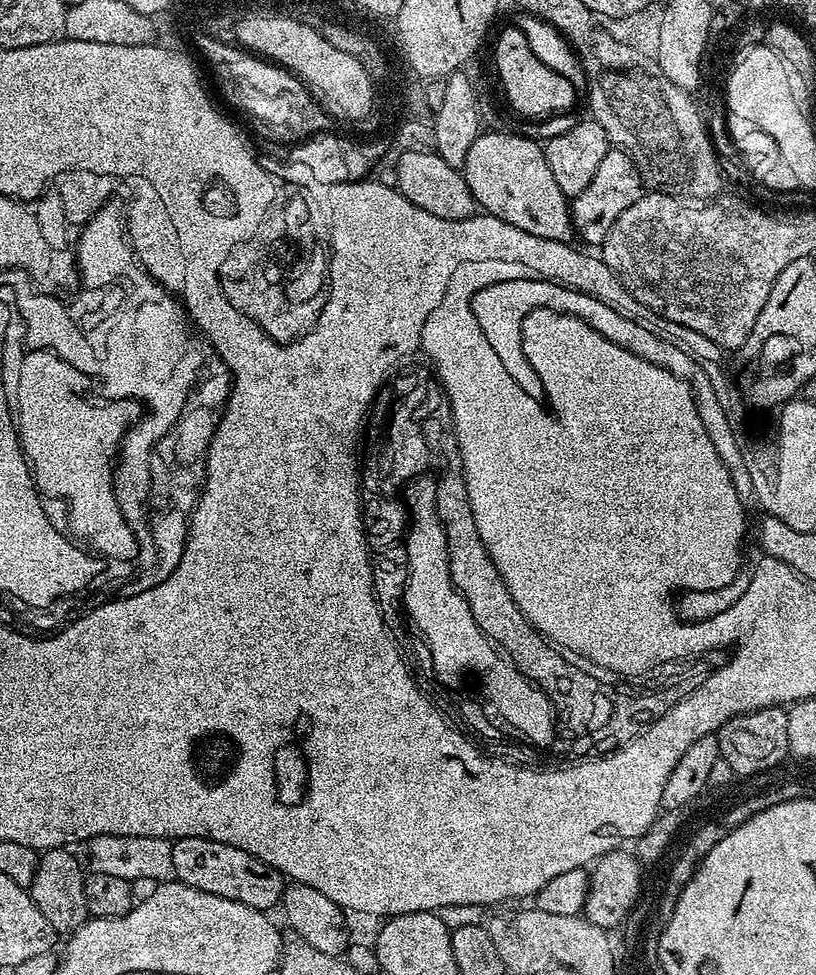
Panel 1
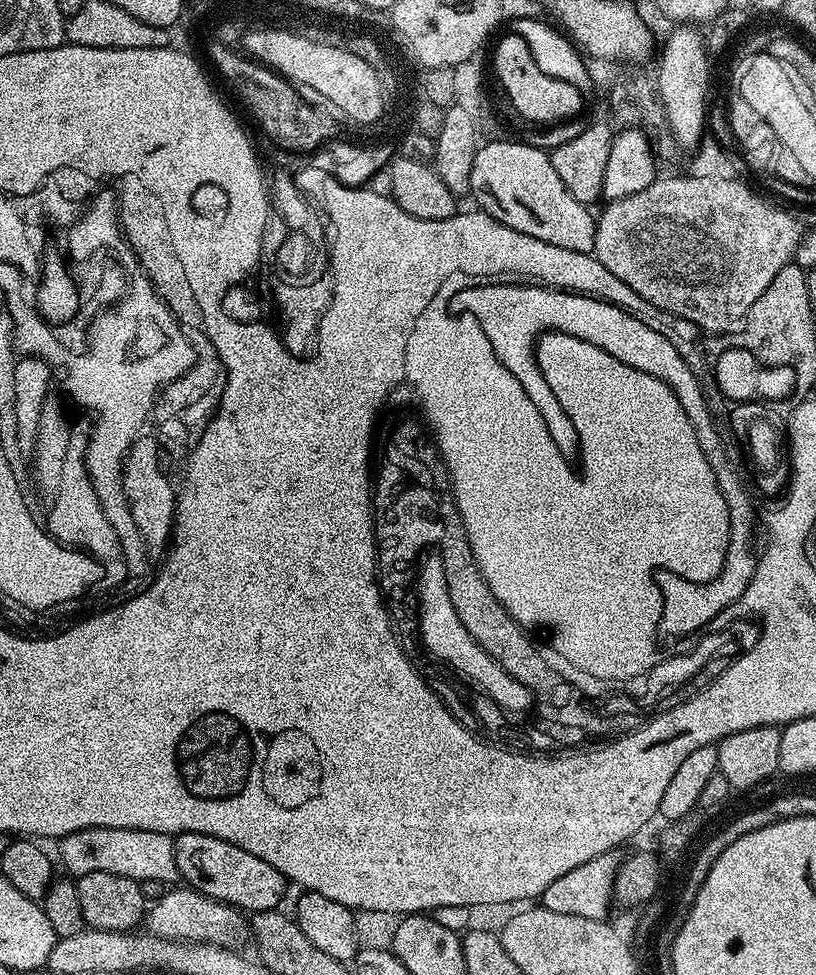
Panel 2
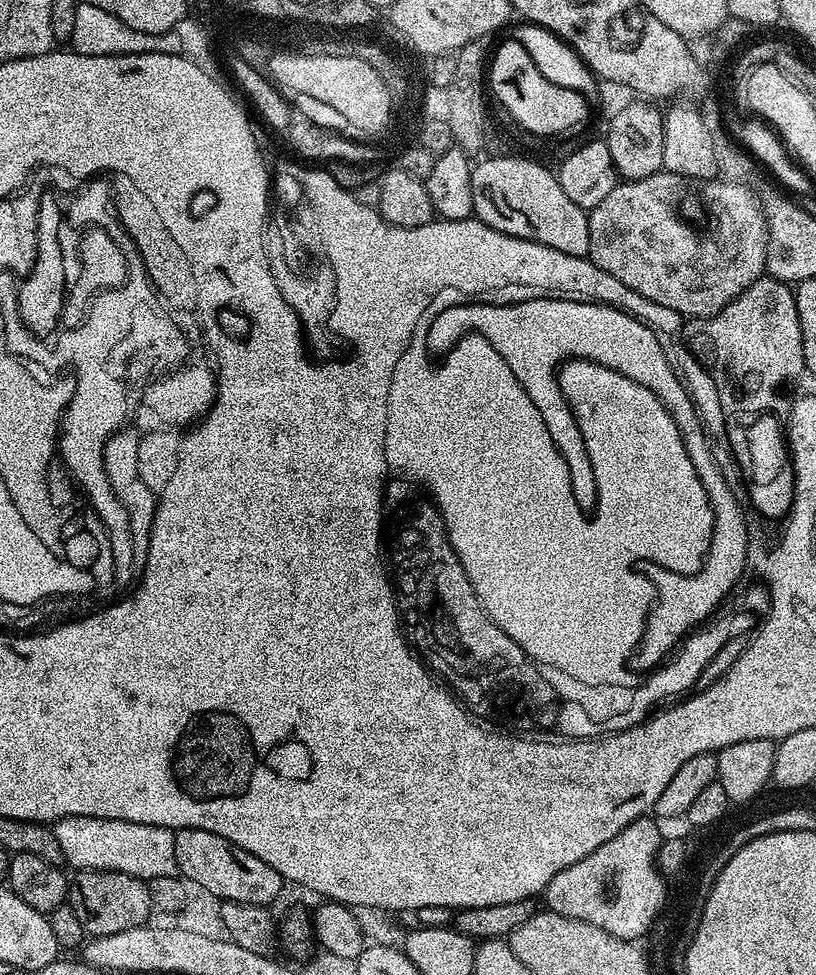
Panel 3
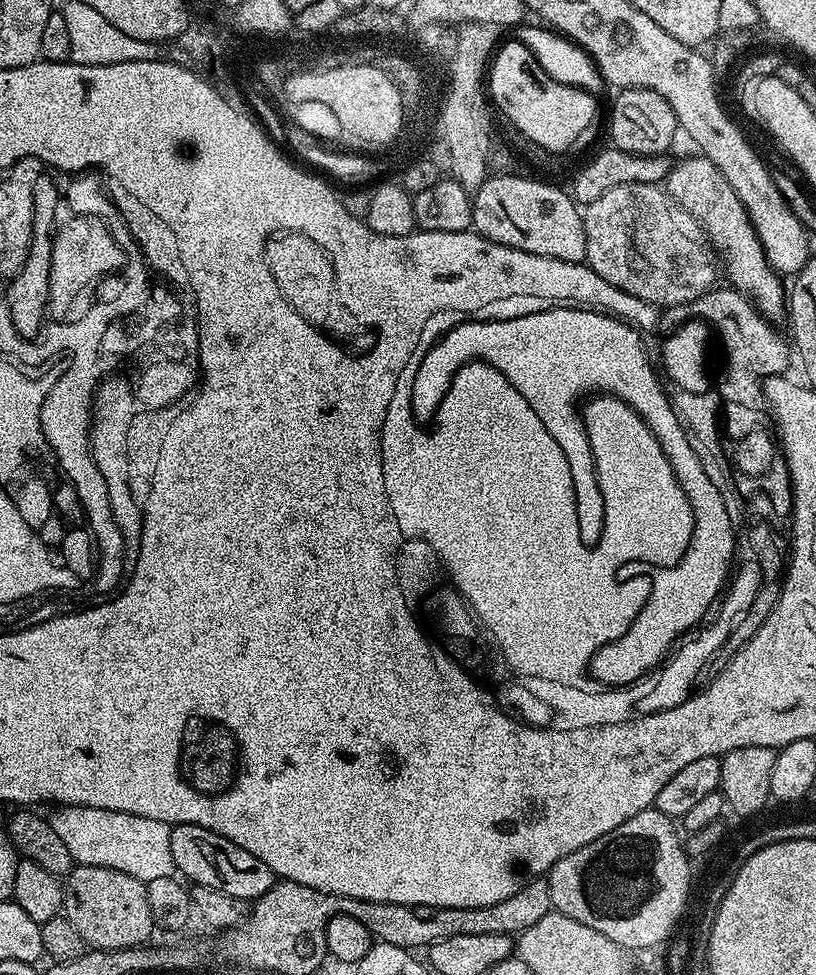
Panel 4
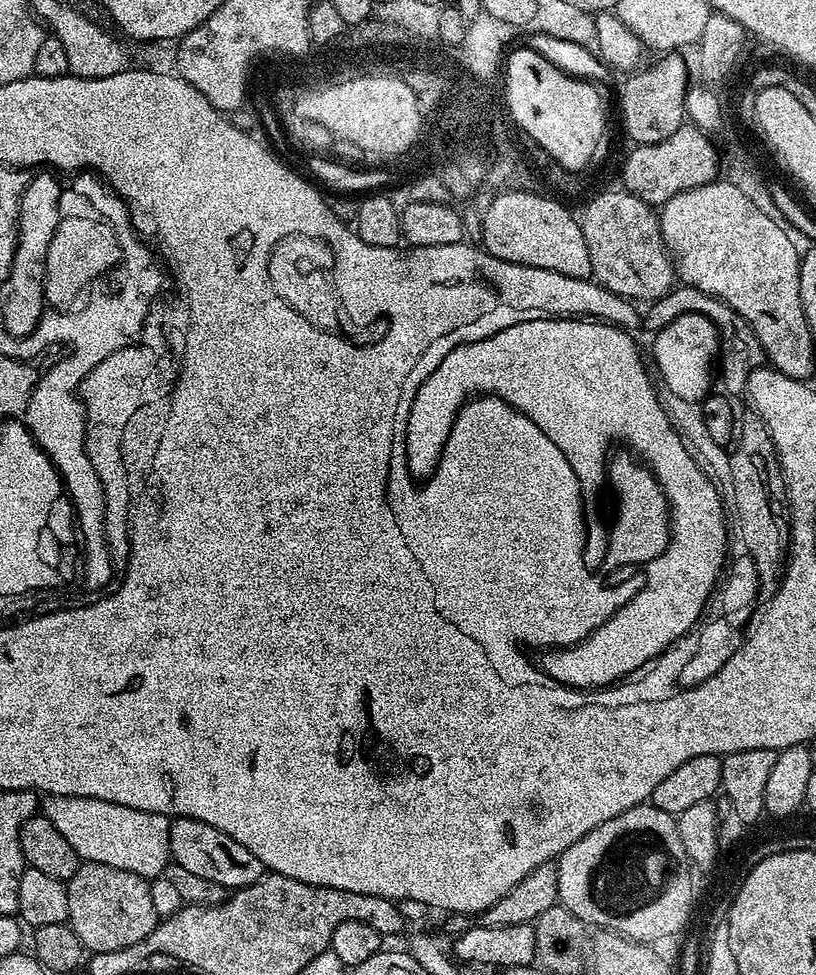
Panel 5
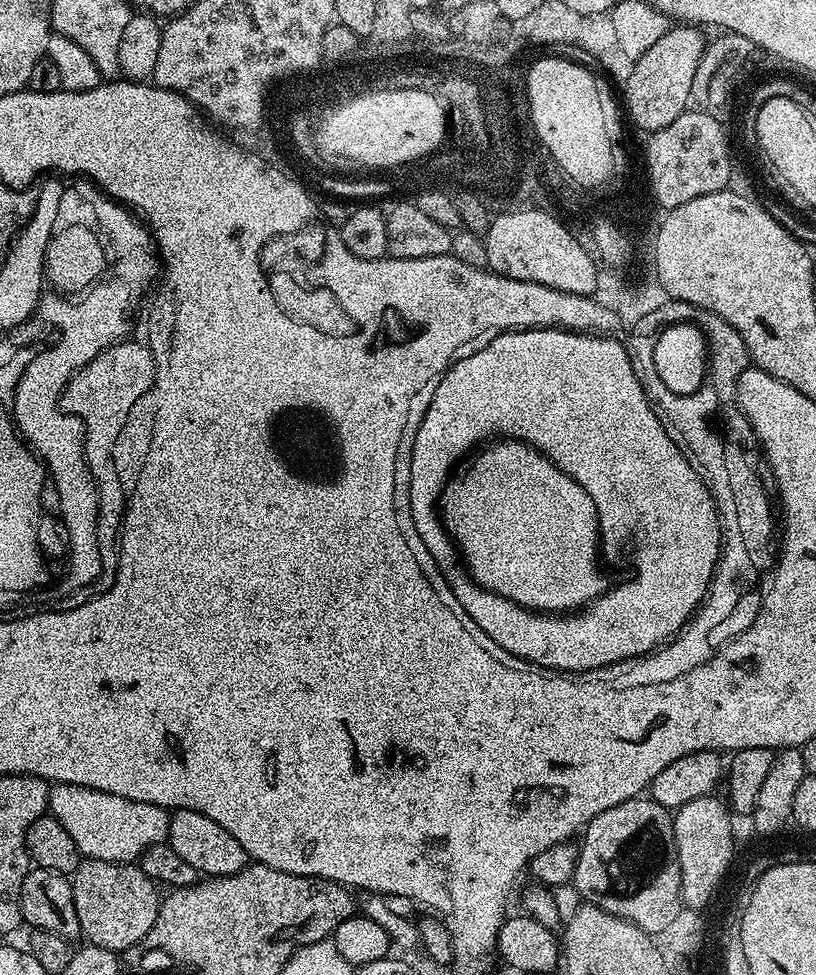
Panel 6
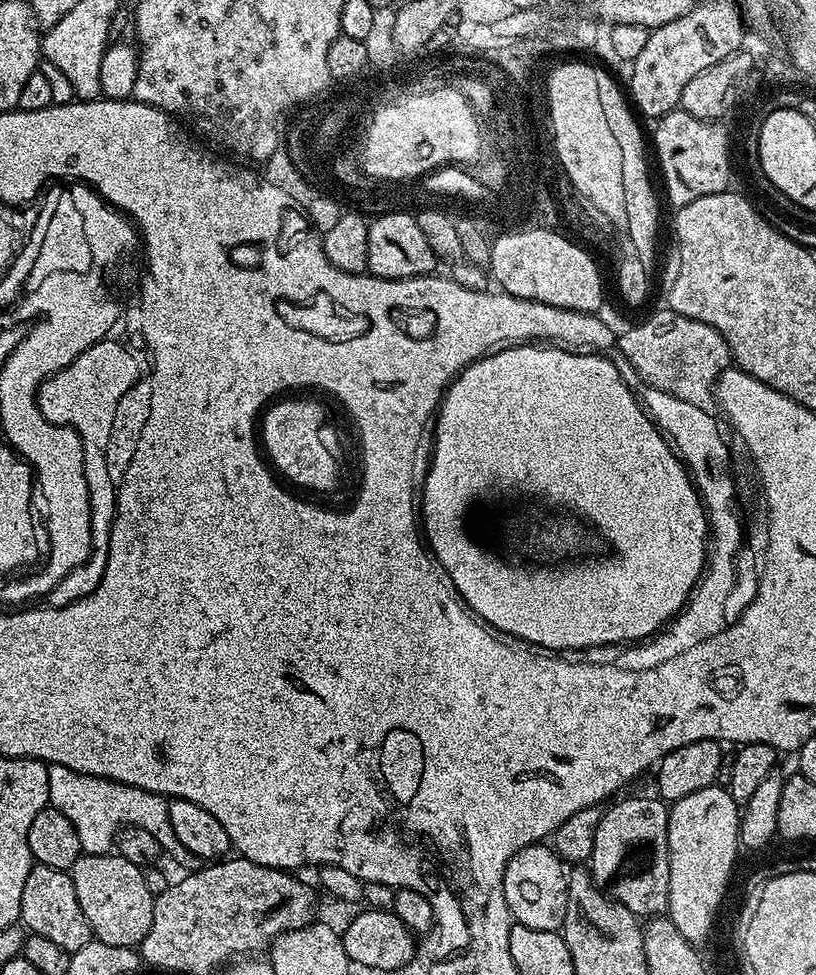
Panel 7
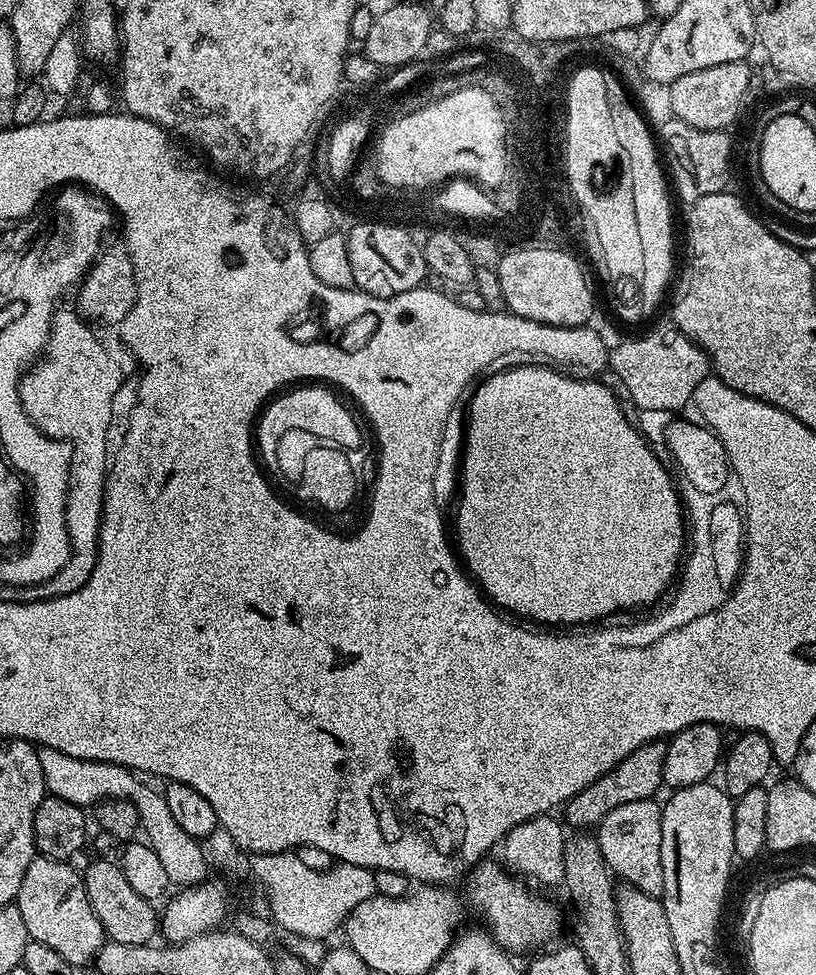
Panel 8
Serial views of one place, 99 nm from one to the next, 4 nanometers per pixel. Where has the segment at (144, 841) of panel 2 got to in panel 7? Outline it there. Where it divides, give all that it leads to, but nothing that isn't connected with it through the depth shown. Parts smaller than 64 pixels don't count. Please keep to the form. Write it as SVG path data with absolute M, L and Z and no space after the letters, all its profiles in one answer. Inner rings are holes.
M49 764L48 773L50 774L48 803L62 814L66 814L66 818L70 818L74 830L78 833L78 842L83 855L106 854L110 851L110 838L115 837L125 826L135 826L142 830L150 830L150 834L158 838L161 849L167 855L169 852L176 860L189 859L188 851L182 846L182 842L174 838L174 826L170 826L170 810L165 797L142 790L133 784L82 774L78 770L70 770L57 764Z

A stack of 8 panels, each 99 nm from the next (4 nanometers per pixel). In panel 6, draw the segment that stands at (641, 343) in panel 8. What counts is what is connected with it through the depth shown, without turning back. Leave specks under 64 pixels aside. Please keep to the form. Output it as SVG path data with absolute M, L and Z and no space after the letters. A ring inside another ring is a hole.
M669 298L664 306L651 311L641 321L638 321L634 328L635 331L640 331L642 335L652 338L665 325L680 323L699 325L704 333L710 353L710 384L712 380L713 390L711 389L711 391L714 393L715 399L719 401L726 398L726 390L728 390L728 398L730 398L730 394L736 394L736 383L739 382L743 372L750 366L750 361L746 342L742 342L742 334L738 334L738 330L734 330L734 326L730 326L730 322L726 322L726 318L718 318L718 314L714 314L710 310L702 310L690 302Z

